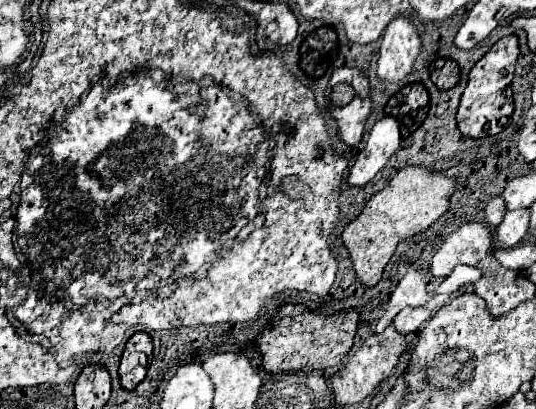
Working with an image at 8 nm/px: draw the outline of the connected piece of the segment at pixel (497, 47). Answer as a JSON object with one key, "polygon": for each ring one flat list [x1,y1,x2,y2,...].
{"polygon":[[514,34,500,38,470,70,468,74,468,86,462,92,462,100,456,112,456,124,462,136,466,138,484,138,494,136,504,130,502,118,508,118,512,114,512,90,510,82,514,76,514,64,518,60,518,38]]}

